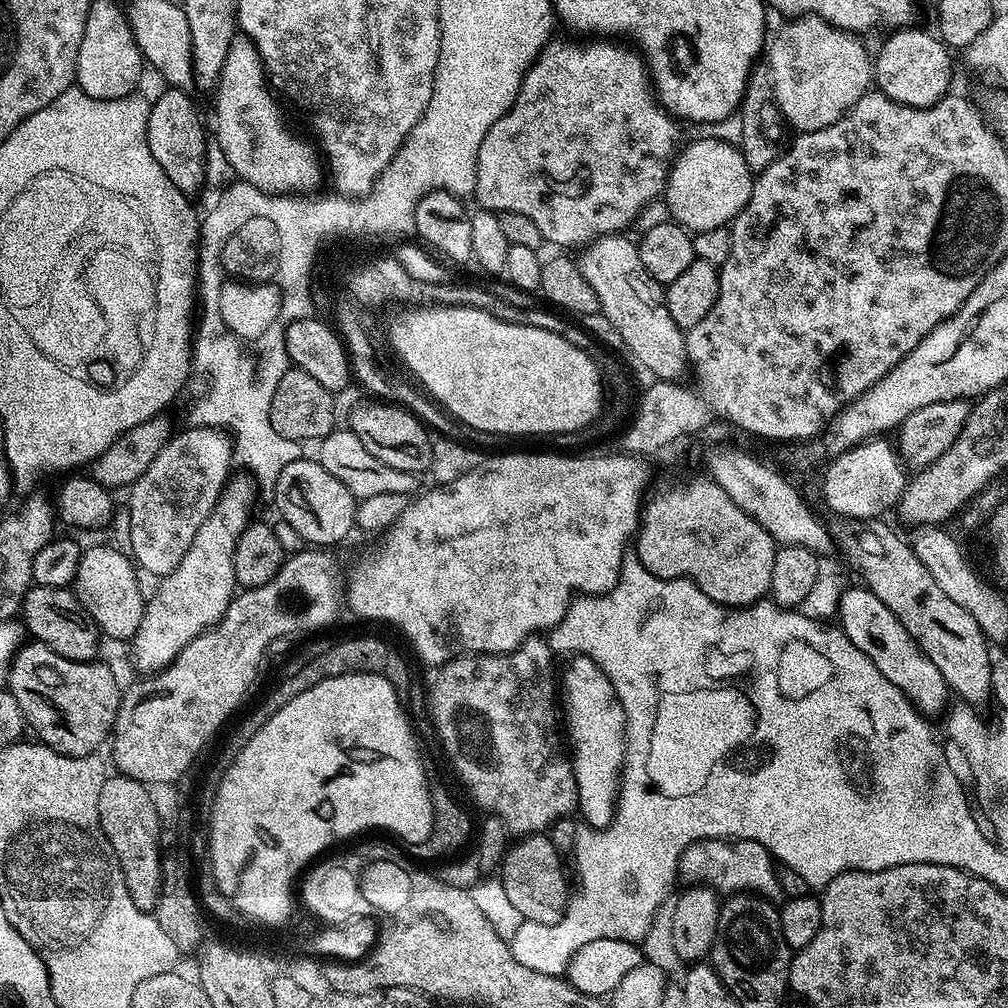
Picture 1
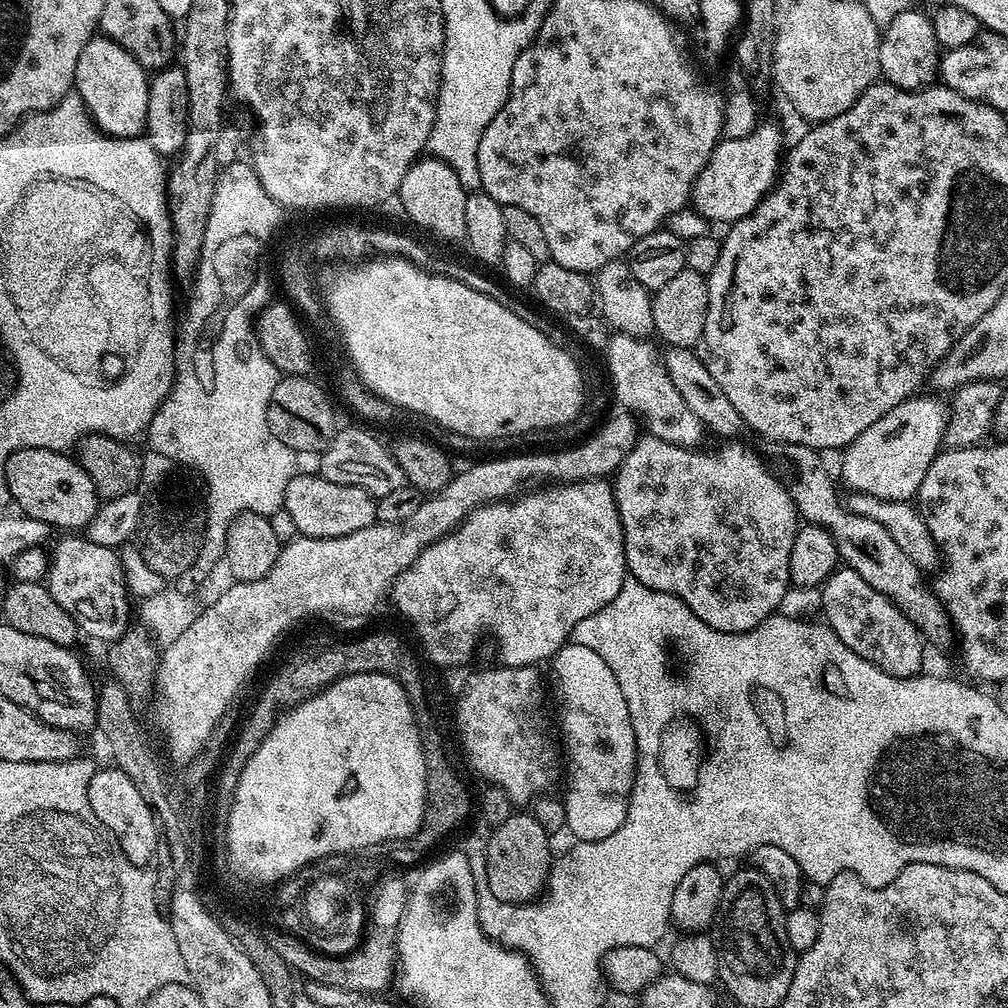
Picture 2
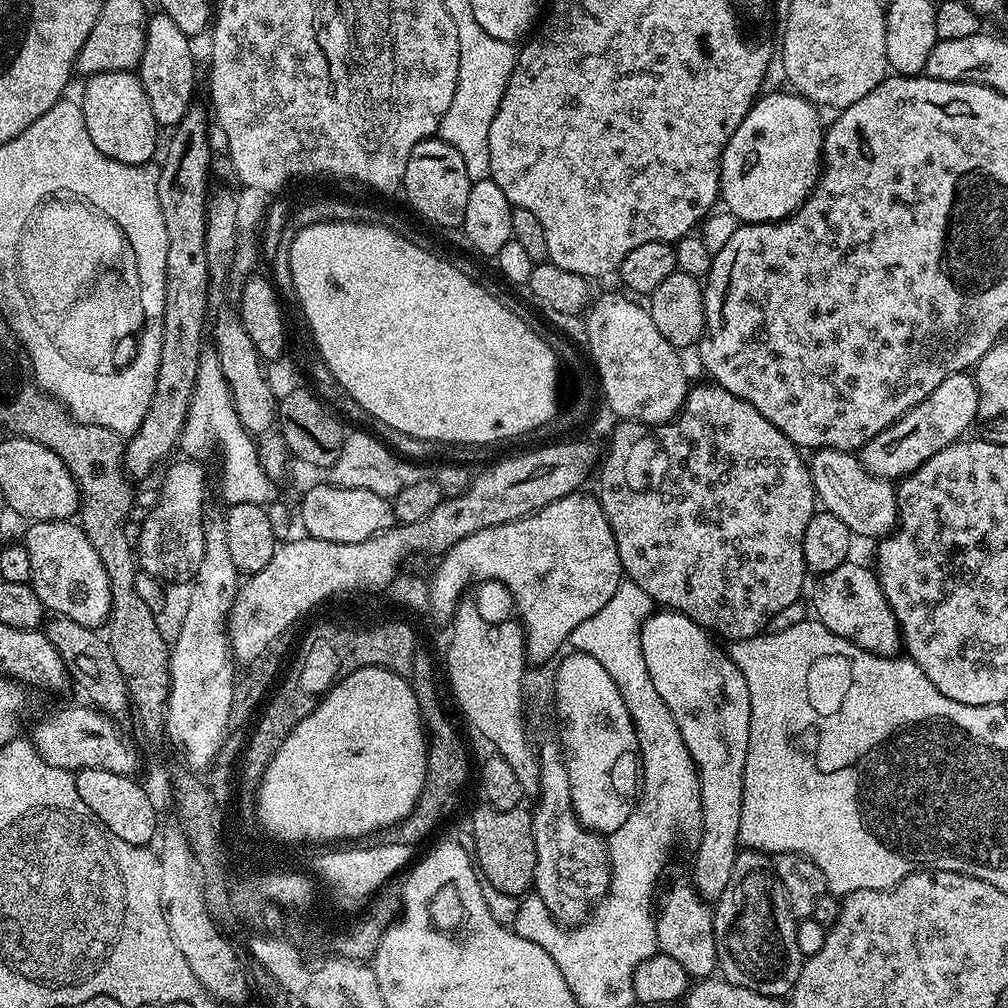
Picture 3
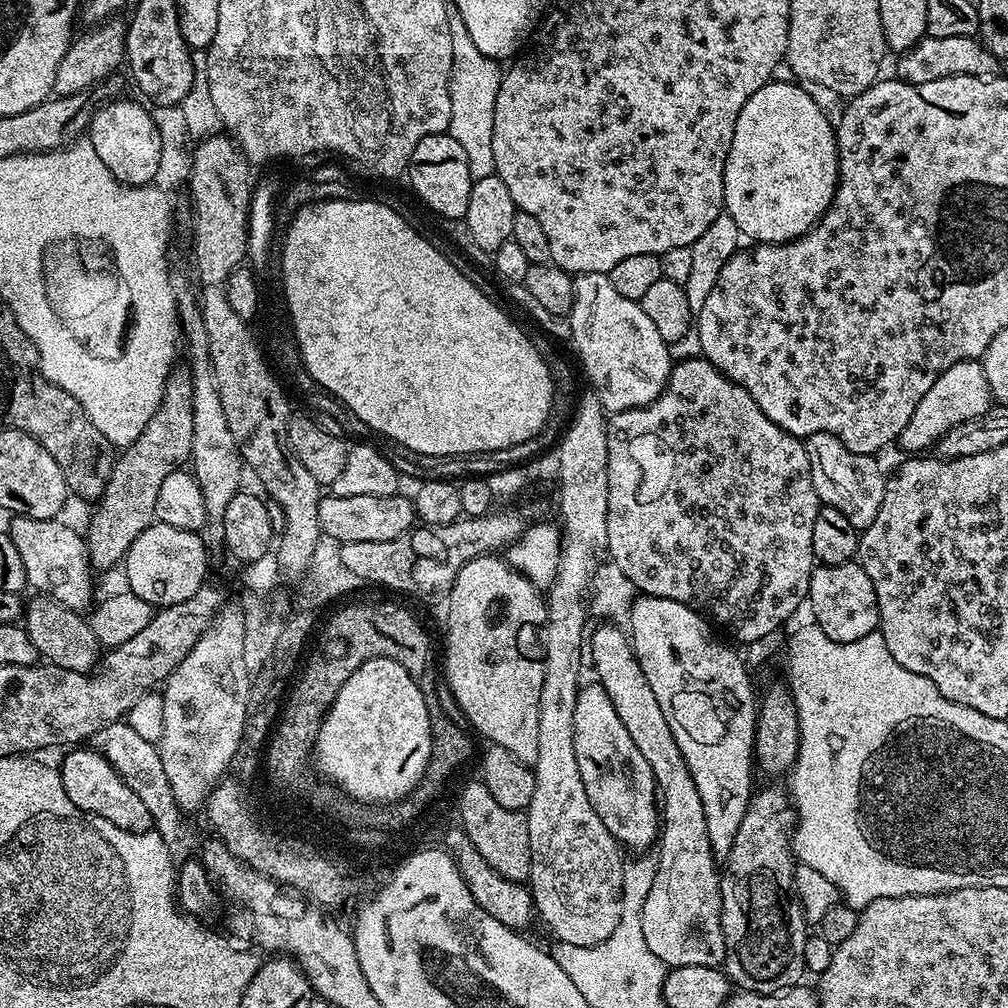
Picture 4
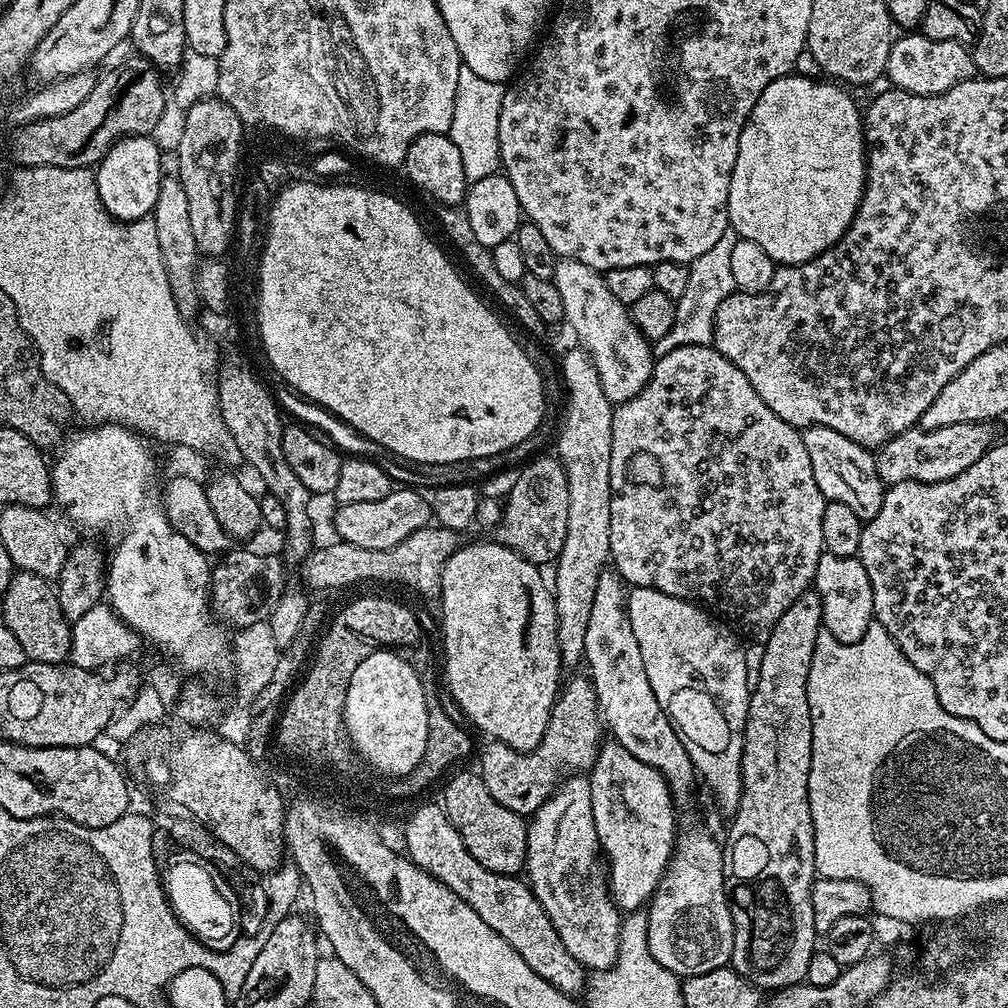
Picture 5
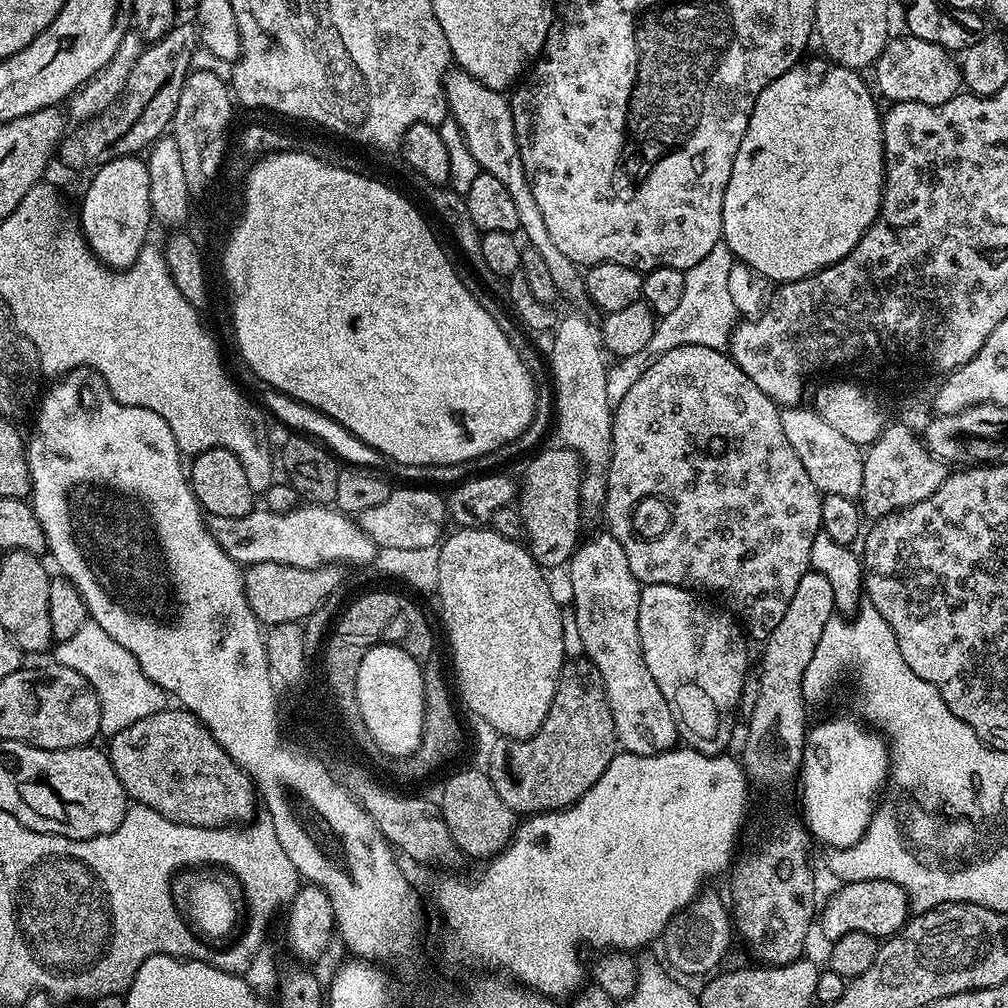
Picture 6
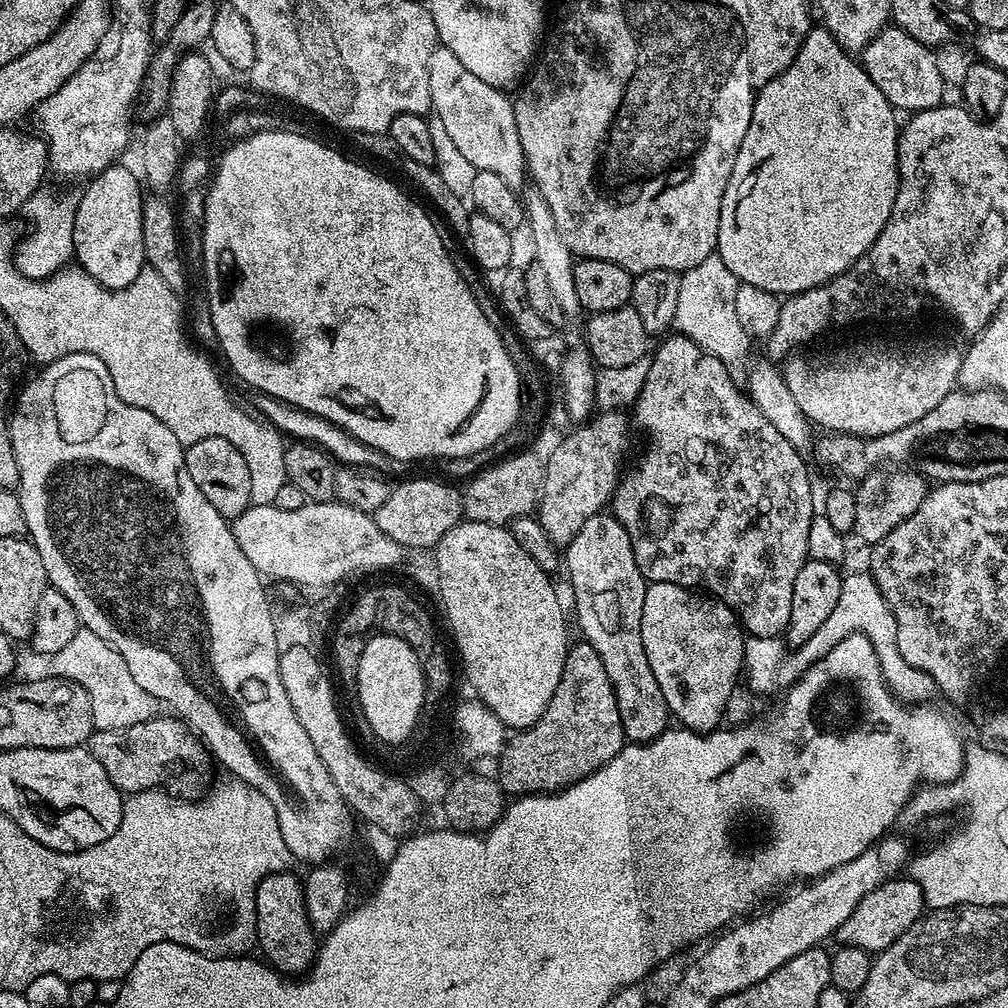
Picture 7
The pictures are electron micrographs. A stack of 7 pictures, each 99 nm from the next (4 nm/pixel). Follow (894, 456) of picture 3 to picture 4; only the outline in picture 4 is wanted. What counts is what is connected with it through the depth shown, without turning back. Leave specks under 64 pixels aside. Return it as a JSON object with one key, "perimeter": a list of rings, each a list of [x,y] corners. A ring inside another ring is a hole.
{"perimeter":[[[980,360],[958,362],[950,366],[950,370],[942,373],[937,384],[918,402],[916,412],[910,418],[906,430],[902,430],[898,441],[899,447],[904,447],[908,454],[923,453],[939,444],[941,438],[956,425],[986,415],[993,404],[992,385],[984,373],[983,363]]]}

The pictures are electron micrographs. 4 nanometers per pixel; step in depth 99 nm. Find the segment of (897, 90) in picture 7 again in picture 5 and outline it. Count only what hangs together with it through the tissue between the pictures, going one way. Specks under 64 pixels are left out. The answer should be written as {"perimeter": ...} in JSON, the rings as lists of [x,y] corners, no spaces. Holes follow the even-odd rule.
{"perimeter":[[[904,34],[904,37],[893,39],[890,58],[886,69],[886,80],[889,80],[893,89],[919,96],[937,96],[962,82],[973,79],[977,75],[974,58],[965,45],[958,42],[938,42],[926,38],[922,34]]]}

